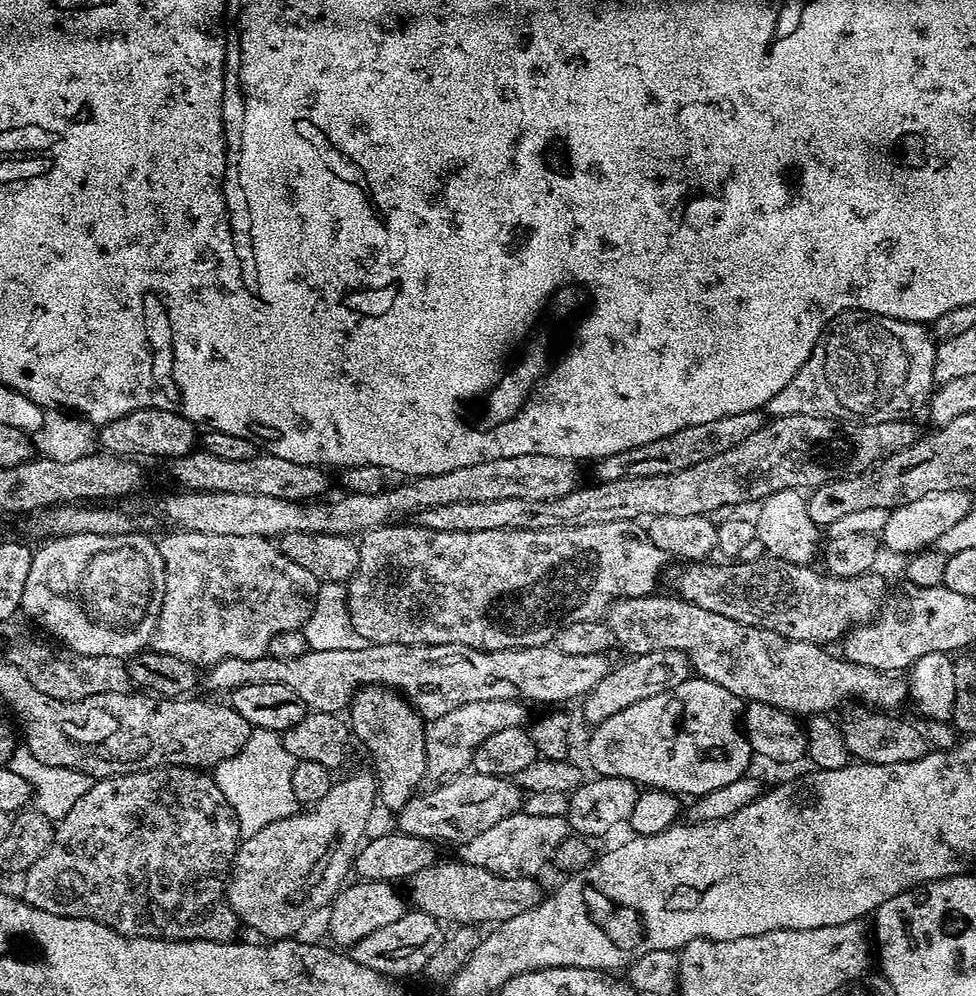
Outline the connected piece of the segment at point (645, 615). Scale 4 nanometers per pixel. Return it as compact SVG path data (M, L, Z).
M653 594L642 598L623 596L608 608L606 623L610 630L614 630L617 645L621 649L624 647L628 656L654 654L654 650L682 650L687 654L692 671L699 679L709 680L730 690L730 694L739 696L741 701L766 702L766 706L778 706L797 718L809 718L820 713L832 714L839 704L847 705L848 699L876 710L896 710L903 700L909 699L909 681L903 675L858 666L844 659L843 655L831 656L827 647L782 638L782 634L774 634L774 630L762 630L758 626L734 622L734 618L725 618L722 614L702 610L702 606L694 606L675 594L660 595Z

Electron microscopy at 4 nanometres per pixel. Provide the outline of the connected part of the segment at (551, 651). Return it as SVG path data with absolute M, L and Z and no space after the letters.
M364 644L363 646L338 646L334 650L309 650L306 654L302 654L302 658L274 658L273 656L259 656L258 658L222 658L222 662L211 665L203 673L202 684L206 689L212 692L224 692L230 694L238 686L259 686L262 682L274 682L278 686L286 686L290 690L294 690L294 694L298 694L298 698L302 698L305 709L314 712L330 712L340 714L351 705L352 695L357 688L363 688L366 684L379 684L381 688L394 688L421 716L425 721L434 718L442 718L442 714L450 714L450 710L458 710L458 706L466 706L470 702L498 702L499 700L519 700L521 702L529 702L533 700L536 704L548 704L544 706L560 706L563 700L576 700L587 696L590 690L594 690L594 686L598 686L598 682L602 682L602 678L606 678L606 674L614 667L613 661L608 661L609 657L603 652L598 654L562 654L562 650L558 650L552 644L543 644L542 646L530 646L529 648L511 648L510 650L494 650L487 652L486 650L474 650L470 646L458 646L457 644Z

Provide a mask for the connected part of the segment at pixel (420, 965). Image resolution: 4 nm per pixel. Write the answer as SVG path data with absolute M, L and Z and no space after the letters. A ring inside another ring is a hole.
M409 910L402 914L402 918L398 918L398 922L390 922L390 926L382 926L382 930L374 930L374 934L366 934L362 942L352 945L350 955L354 962L383 976L389 978L412 976L415 972L423 973L430 958L434 958L434 954L442 946L445 935L441 921L425 912Z

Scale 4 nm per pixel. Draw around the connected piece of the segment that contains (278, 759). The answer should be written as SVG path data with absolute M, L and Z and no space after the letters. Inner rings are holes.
M258 728L234 758L216 765L216 785L226 794L226 802L234 806L241 837L253 836L264 826L270 826L270 822L296 815L298 805L290 782L296 761L290 750L286 750L281 733Z

